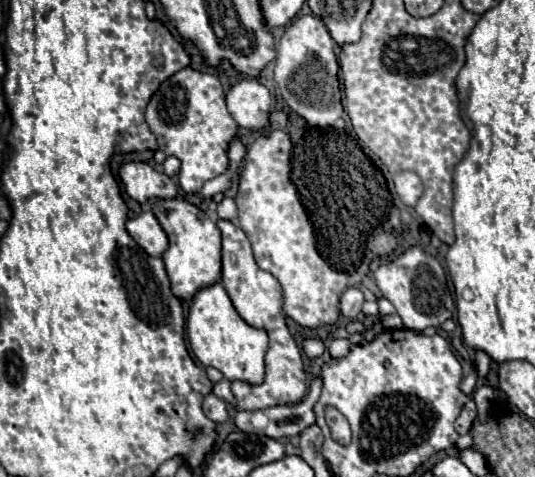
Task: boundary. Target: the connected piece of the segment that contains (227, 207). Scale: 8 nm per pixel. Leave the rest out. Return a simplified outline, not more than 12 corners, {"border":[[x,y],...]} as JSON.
{"border":[[225,197],[217,215],[237,223],[237,205],[233,197]]}

